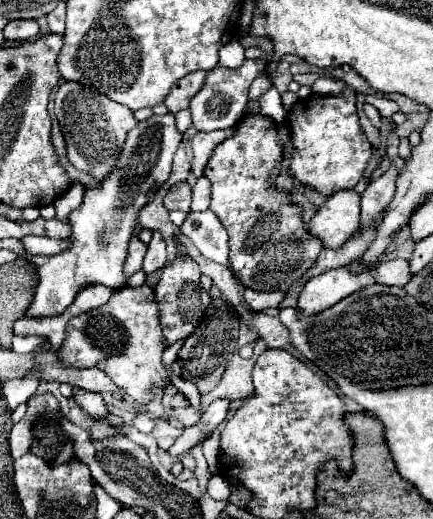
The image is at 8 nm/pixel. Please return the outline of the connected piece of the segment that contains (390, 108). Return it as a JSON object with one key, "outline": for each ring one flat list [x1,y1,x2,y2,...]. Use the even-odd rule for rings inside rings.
{"outline":[[366,96,366,102,372,104,382,116,392,116,396,114,400,108,394,100,388,100,388,98,378,98,378,96]]}

